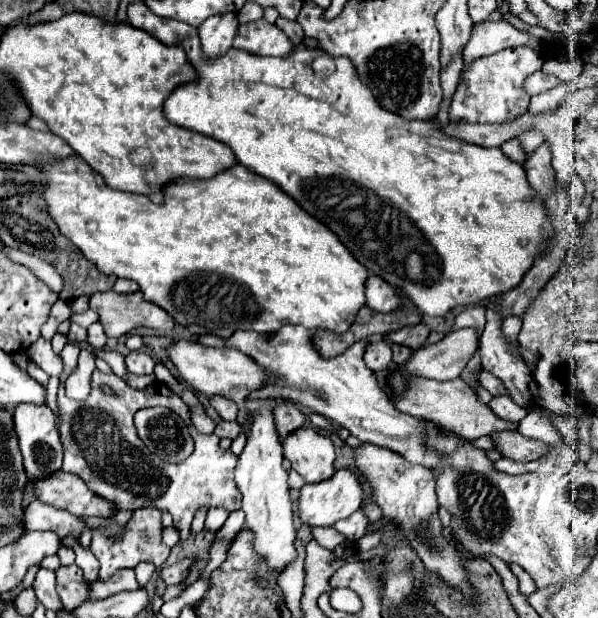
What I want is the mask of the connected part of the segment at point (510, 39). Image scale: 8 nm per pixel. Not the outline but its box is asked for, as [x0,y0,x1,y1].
[462,20,540,70]

